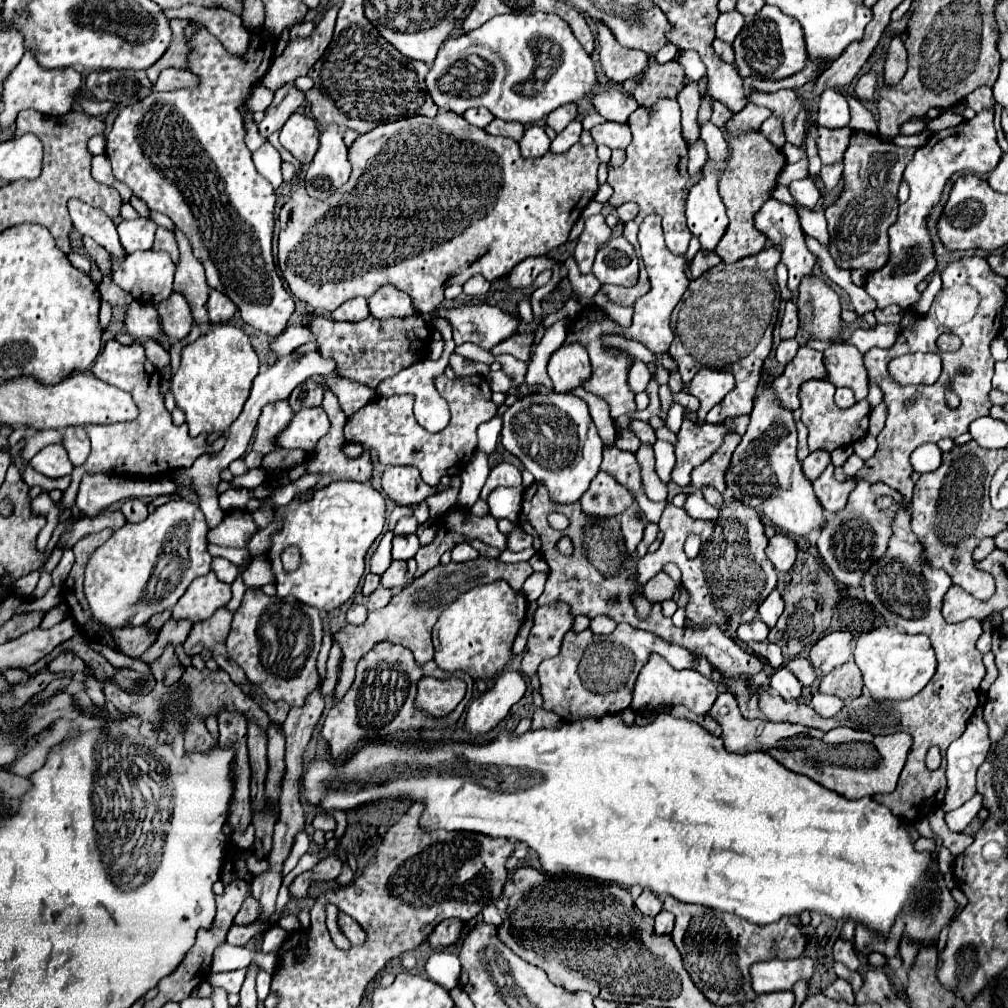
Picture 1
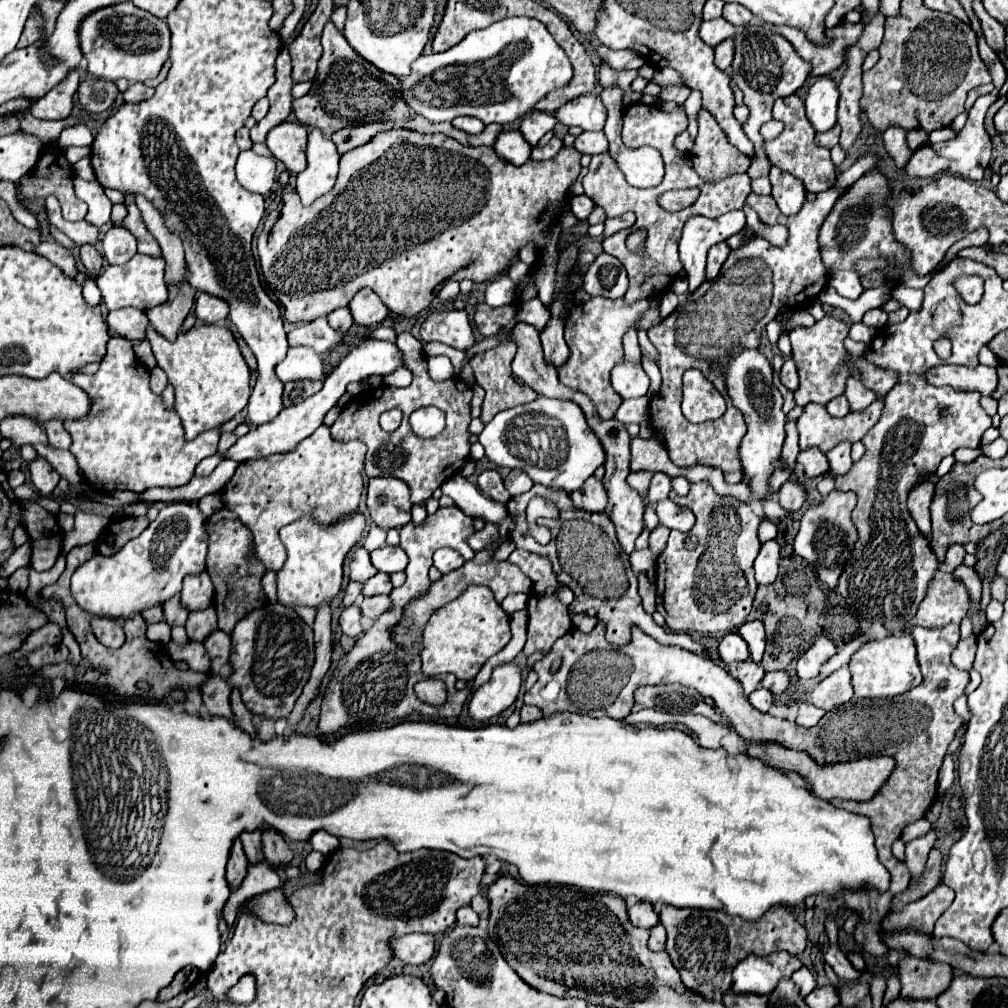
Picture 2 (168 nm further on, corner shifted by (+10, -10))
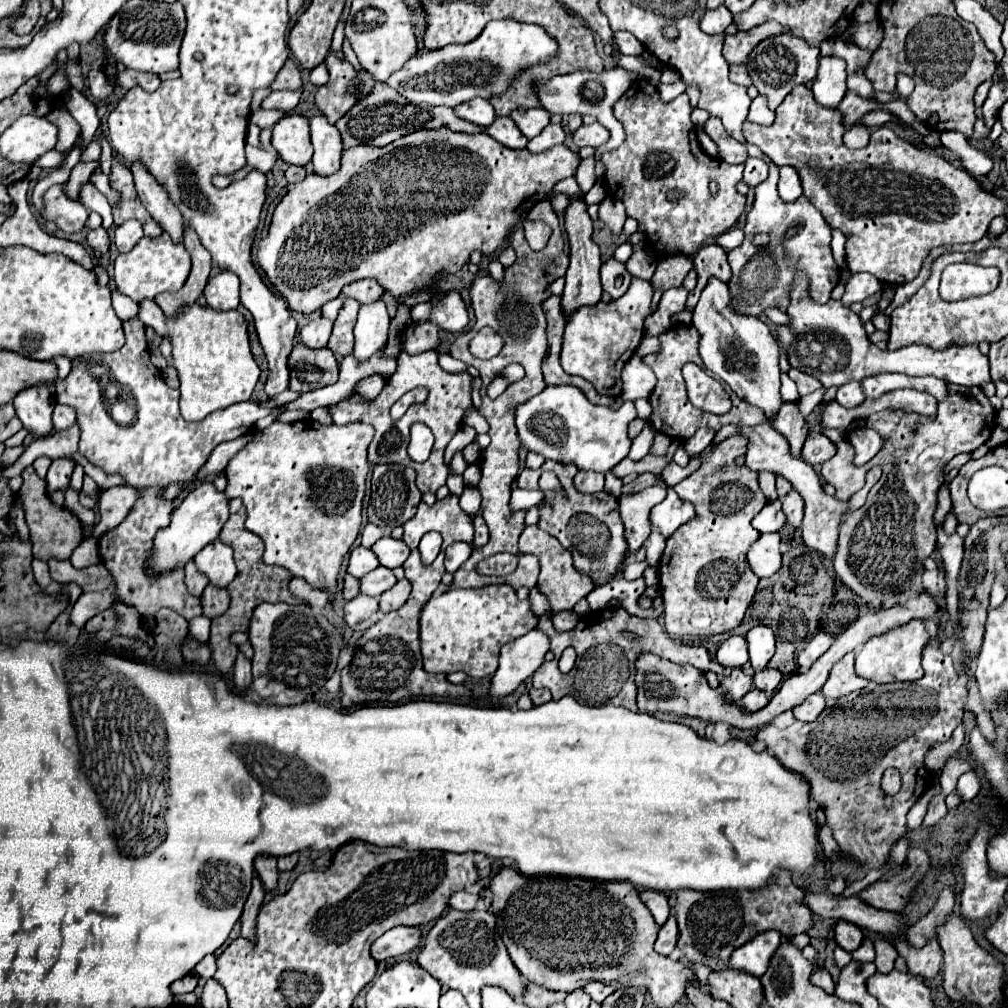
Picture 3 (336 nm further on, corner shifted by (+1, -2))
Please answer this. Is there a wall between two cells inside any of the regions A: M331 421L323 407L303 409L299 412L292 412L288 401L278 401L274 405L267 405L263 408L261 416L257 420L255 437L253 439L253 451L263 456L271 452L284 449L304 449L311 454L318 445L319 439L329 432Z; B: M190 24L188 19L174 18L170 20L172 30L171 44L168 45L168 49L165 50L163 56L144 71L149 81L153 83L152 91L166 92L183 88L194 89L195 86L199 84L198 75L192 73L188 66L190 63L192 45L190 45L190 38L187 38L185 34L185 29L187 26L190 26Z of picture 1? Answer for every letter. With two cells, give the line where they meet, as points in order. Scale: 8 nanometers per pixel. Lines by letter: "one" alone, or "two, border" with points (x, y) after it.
A: two, border (294, 412), (290, 422), (277, 437), (277, 442), (282, 447)
B: two, border (189, 70), (172, 66), (166, 67), (153, 84)

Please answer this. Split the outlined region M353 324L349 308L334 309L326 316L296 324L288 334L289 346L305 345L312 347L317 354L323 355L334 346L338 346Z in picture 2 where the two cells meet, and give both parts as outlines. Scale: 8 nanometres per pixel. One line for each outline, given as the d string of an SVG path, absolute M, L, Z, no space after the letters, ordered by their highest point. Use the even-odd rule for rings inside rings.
M340 307L334 309L331 313L326 315L327 322L333 330L341 332L346 335L348 329L354 324L353 317L351 316L351 310L347 307Z
M326 316L317 317L313 321L296 324L288 334L290 347L305 345L312 347L317 354L323 355L326 351L338 346L339 341L343 340L344 334L335 331L327 322Z

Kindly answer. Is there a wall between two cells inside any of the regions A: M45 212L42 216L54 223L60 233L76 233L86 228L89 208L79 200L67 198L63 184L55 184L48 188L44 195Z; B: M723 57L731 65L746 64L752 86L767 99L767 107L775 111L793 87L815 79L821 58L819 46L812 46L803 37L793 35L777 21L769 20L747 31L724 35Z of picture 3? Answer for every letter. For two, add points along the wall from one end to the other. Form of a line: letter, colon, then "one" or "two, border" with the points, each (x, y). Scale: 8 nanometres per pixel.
A: one
B: two, border (788, 32), (785, 31), (764, 38), (745, 57), (745, 63)

